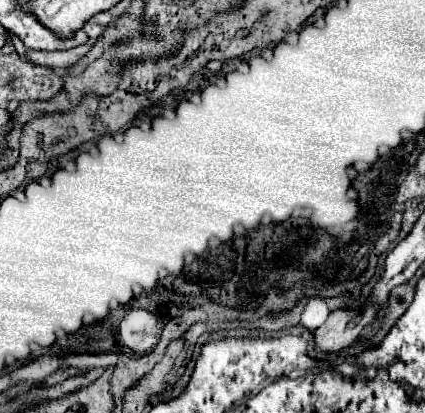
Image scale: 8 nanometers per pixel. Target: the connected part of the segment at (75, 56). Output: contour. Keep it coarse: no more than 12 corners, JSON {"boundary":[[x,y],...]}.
{"boundary":[[91,45],[69,51],[33,51],[25,59],[35,65],[67,69],[85,57]]}

